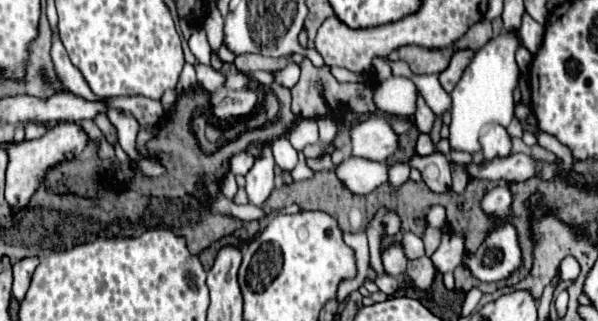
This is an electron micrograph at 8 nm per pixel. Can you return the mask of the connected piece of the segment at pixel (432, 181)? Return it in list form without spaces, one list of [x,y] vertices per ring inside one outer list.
[[[434,151],[432,155],[414,155],[410,159],[410,167],[418,169],[422,173],[424,183],[434,193],[446,193],[452,187],[452,167],[454,161],[446,157],[444,153]]]

